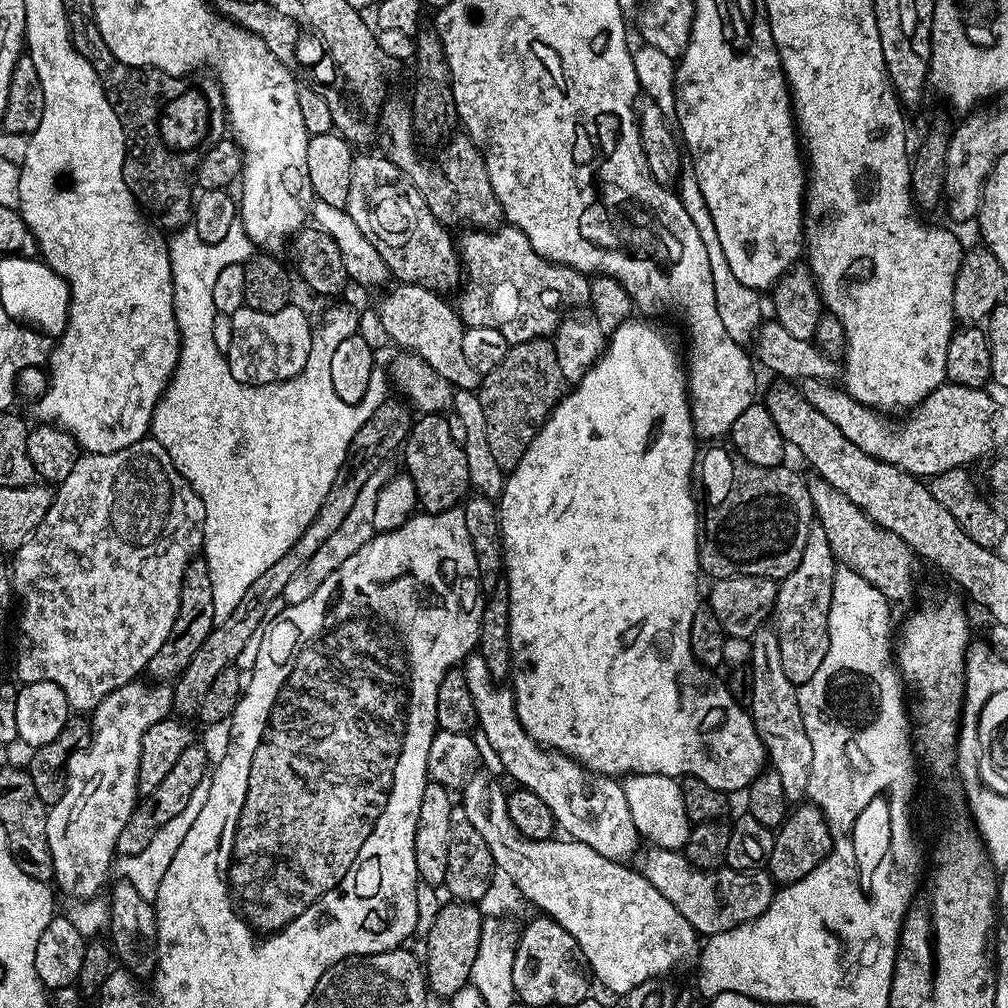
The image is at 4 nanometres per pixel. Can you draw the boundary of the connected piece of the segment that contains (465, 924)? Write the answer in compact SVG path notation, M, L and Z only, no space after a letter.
M452 900L440 905L437 918L426 939L426 945L428 945L426 984L433 997L450 998L454 994L458 994L458 990L469 987L471 967L477 957L485 919L476 908L479 907L467 900Z

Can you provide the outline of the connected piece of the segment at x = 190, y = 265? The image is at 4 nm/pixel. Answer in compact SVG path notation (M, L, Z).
M240 222L234 223L227 231L226 238L217 244L202 242L192 226L184 226L173 231L168 240L168 257L170 258L172 285L174 286L174 318L178 322L178 330L180 331L180 357L176 363L172 379L168 381L168 388L160 397L159 402L156 403L156 409L152 415L150 436L151 439L157 440L163 446L166 454L170 454L170 462L174 462L174 466L182 474L182 478L186 478L186 482L190 482L190 486L198 494L198 498L202 498L205 507L202 556L210 566L210 586L214 586L214 622L216 625L226 622L226 618L230 618L230 614L234 614L238 602L242 602L242 594L246 594L246 590L250 590L254 578L266 574L266 570L270 570L273 560L278 559L282 552L290 550L290 546L294 546L294 542L298 542L298 538L306 530L306 526L310 526L310 522L314 522L322 502L326 502L326 494L330 494L330 486L334 486L334 478L338 478L338 470L344 465L344 459L350 450L350 442L354 442L354 434L358 434L358 430L362 430L362 426L366 426L366 418L370 418L370 414L374 414L374 410L378 410L378 406L382 406L382 402L389 399L390 396L390 376L385 369L383 372L383 367L380 366L377 366L370 374L370 386L366 390L366 394L362 394L362 398L357 404L342 402L342 398L338 398L338 394L334 394L334 382L330 382L330 362L334 359L338 345L345 338L357 335L359 326L360 313L348 304L336 304L333 308L325 310L325 324L321 328L317 327L312 334L309 361L296 377L272 385L246 385L245 382L238 382L233 377L227 355L222 350L218 350L218 346L214 342L214 318L218 314L214 306L214 282L217 281L218 274L222 274L222 270L226 270L226 266L243 264L252 255L254 255L254 245L247 233L244 232L244 227Z

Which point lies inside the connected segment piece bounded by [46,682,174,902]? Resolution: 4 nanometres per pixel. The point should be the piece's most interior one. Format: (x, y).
(101, 791)

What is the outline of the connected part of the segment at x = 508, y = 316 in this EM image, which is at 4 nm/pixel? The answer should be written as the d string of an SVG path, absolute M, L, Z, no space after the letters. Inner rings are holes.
M500 226L495 230L465 233L458 240L458 255L467 276L462 284L464 297L458 303L458 311L467 327L482 324L480 308L485 308L487 323L498 329L509 345L521 344L551 337L560 325L563 308L589 303L591 279L583 272L538 255L522 230ZM468 276L472 280L468 280Z

